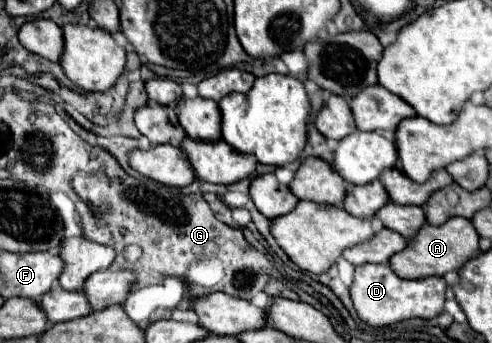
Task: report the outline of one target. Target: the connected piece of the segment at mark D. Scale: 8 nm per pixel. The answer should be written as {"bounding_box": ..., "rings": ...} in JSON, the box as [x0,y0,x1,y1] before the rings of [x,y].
{"bounding_box":[349,264,447,326],"rings":[[[361,264],[355,268],[355,278],[349,288],[351,300],[359,318],[371,326],[389,326],[393,322],[409,320],[409,318],[433,318],[443,312],[447,284],[439,276],[419,278],[419,280],[403,280],[395,276],[389,264]]]}

